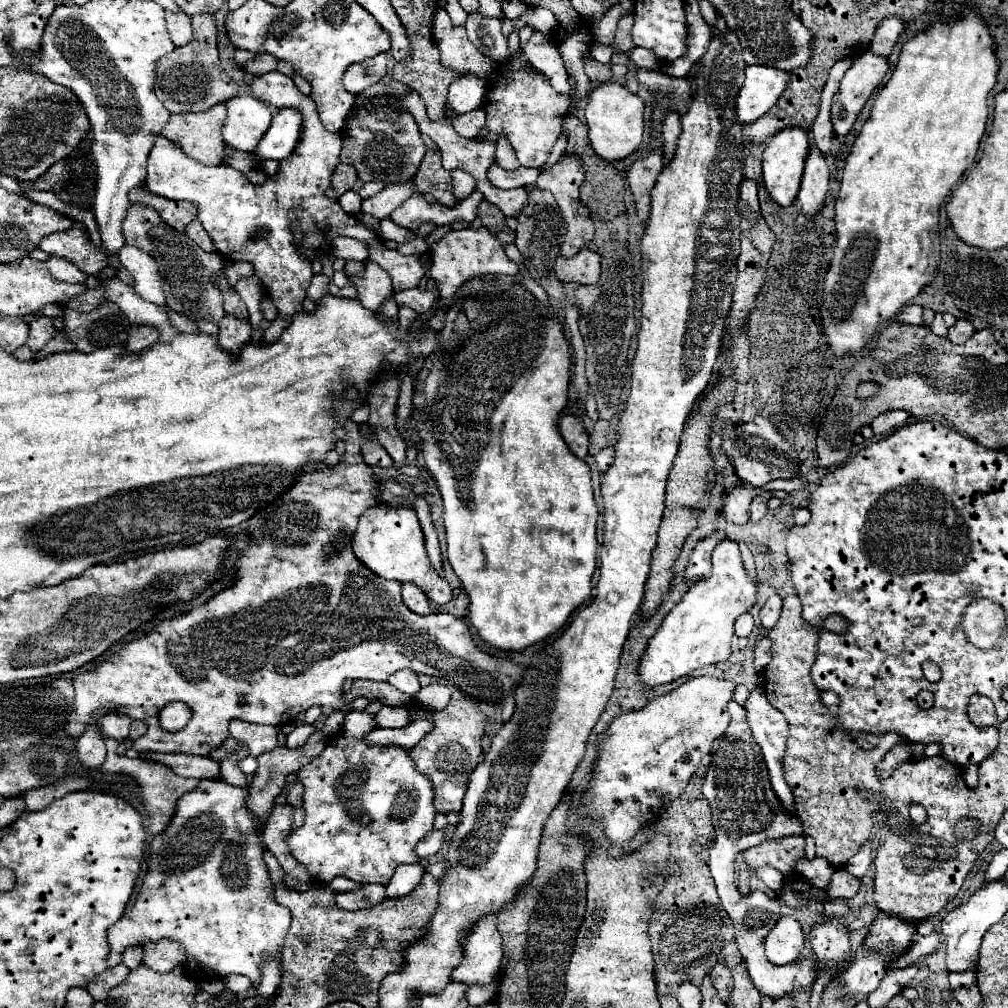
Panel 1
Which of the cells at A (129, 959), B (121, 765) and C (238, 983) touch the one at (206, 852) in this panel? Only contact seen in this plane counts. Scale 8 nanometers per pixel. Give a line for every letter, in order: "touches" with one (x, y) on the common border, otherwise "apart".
A: touches (129, 946)
B: touches (175, 810)
C: touches (239, 974)

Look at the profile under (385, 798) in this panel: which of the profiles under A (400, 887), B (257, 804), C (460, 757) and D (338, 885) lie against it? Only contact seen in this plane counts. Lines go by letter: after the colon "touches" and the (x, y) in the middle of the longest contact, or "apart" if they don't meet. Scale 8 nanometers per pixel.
A: touches (397, 867)
B: touches (313, 756)
C: touches (427, 779)
D: touches (346, 878)

